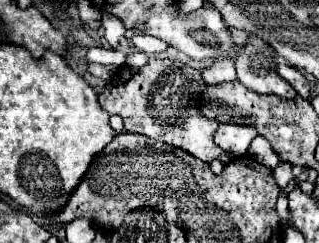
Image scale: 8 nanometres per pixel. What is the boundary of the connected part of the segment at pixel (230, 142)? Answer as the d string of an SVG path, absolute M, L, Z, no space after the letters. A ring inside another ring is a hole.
M220 124L214 134L214 144L226 152L232 152L234 156L244 156L246 148L256 136L258 132L254 132L254 128L238 124Z

